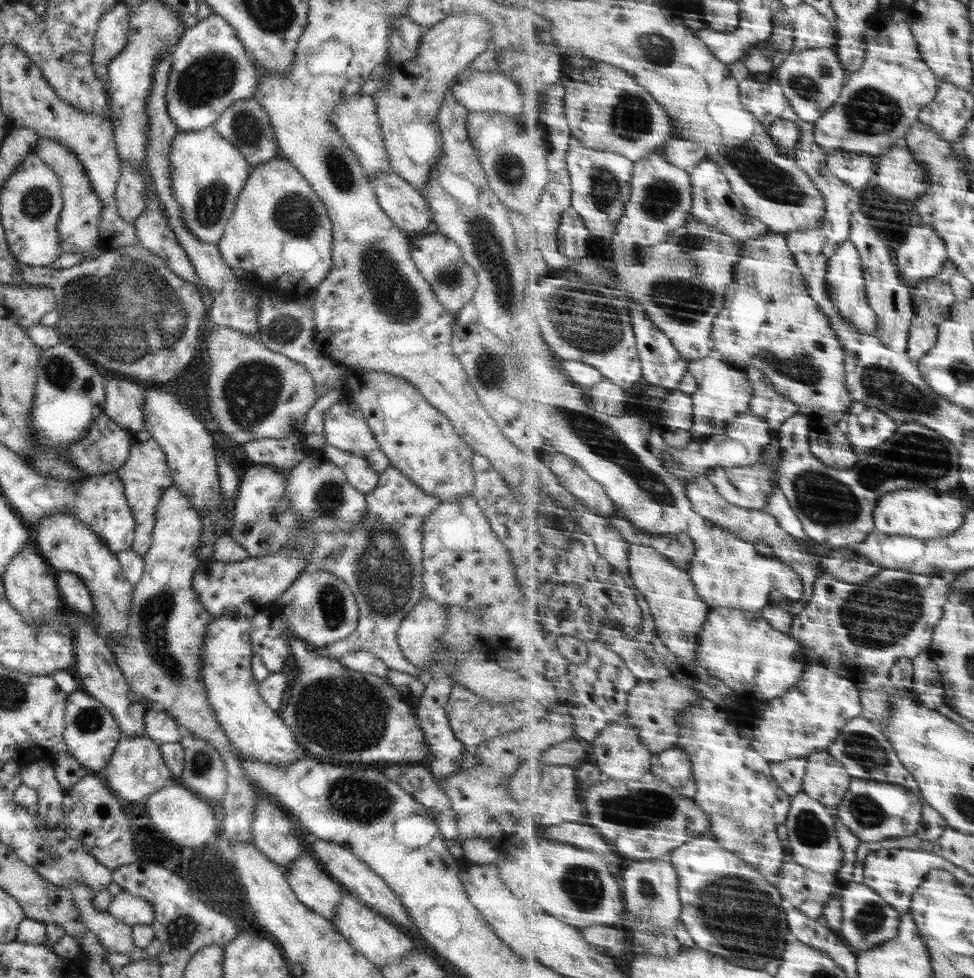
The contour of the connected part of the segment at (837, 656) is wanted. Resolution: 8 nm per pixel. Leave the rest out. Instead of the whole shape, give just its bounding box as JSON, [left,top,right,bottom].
[790,568,953,689]

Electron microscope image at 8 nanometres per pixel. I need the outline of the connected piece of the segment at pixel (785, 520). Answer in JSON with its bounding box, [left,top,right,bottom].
[767,489,814,544]

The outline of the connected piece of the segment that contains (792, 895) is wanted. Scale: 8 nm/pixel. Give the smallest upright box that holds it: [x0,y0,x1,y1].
[772,846,850,920]

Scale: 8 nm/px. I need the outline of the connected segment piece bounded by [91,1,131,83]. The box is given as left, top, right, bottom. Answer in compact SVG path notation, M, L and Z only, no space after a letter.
M117 2L108 13L104 13L95 34L93 46L93 67L99 79L106 83L108 78L107 64L126 45L131 11L122 2Z

